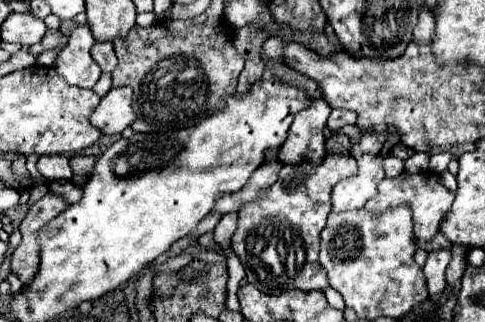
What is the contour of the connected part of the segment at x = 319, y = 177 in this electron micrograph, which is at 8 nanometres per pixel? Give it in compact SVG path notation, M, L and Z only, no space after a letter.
M333 134L327 144L327 156L321 166L313 170L303 182L295 184L295 166L283 166L279 180L257 202L245 204L239 210L239 226L231 238L231 248L239 256L249 284L261 292L279 294L285 290L325 290L327 278L321 264L309 260L309 254L317 258L319 234L325 228L325 220L331 212L333 186L353 172L355 164L349 162L349 138Z

